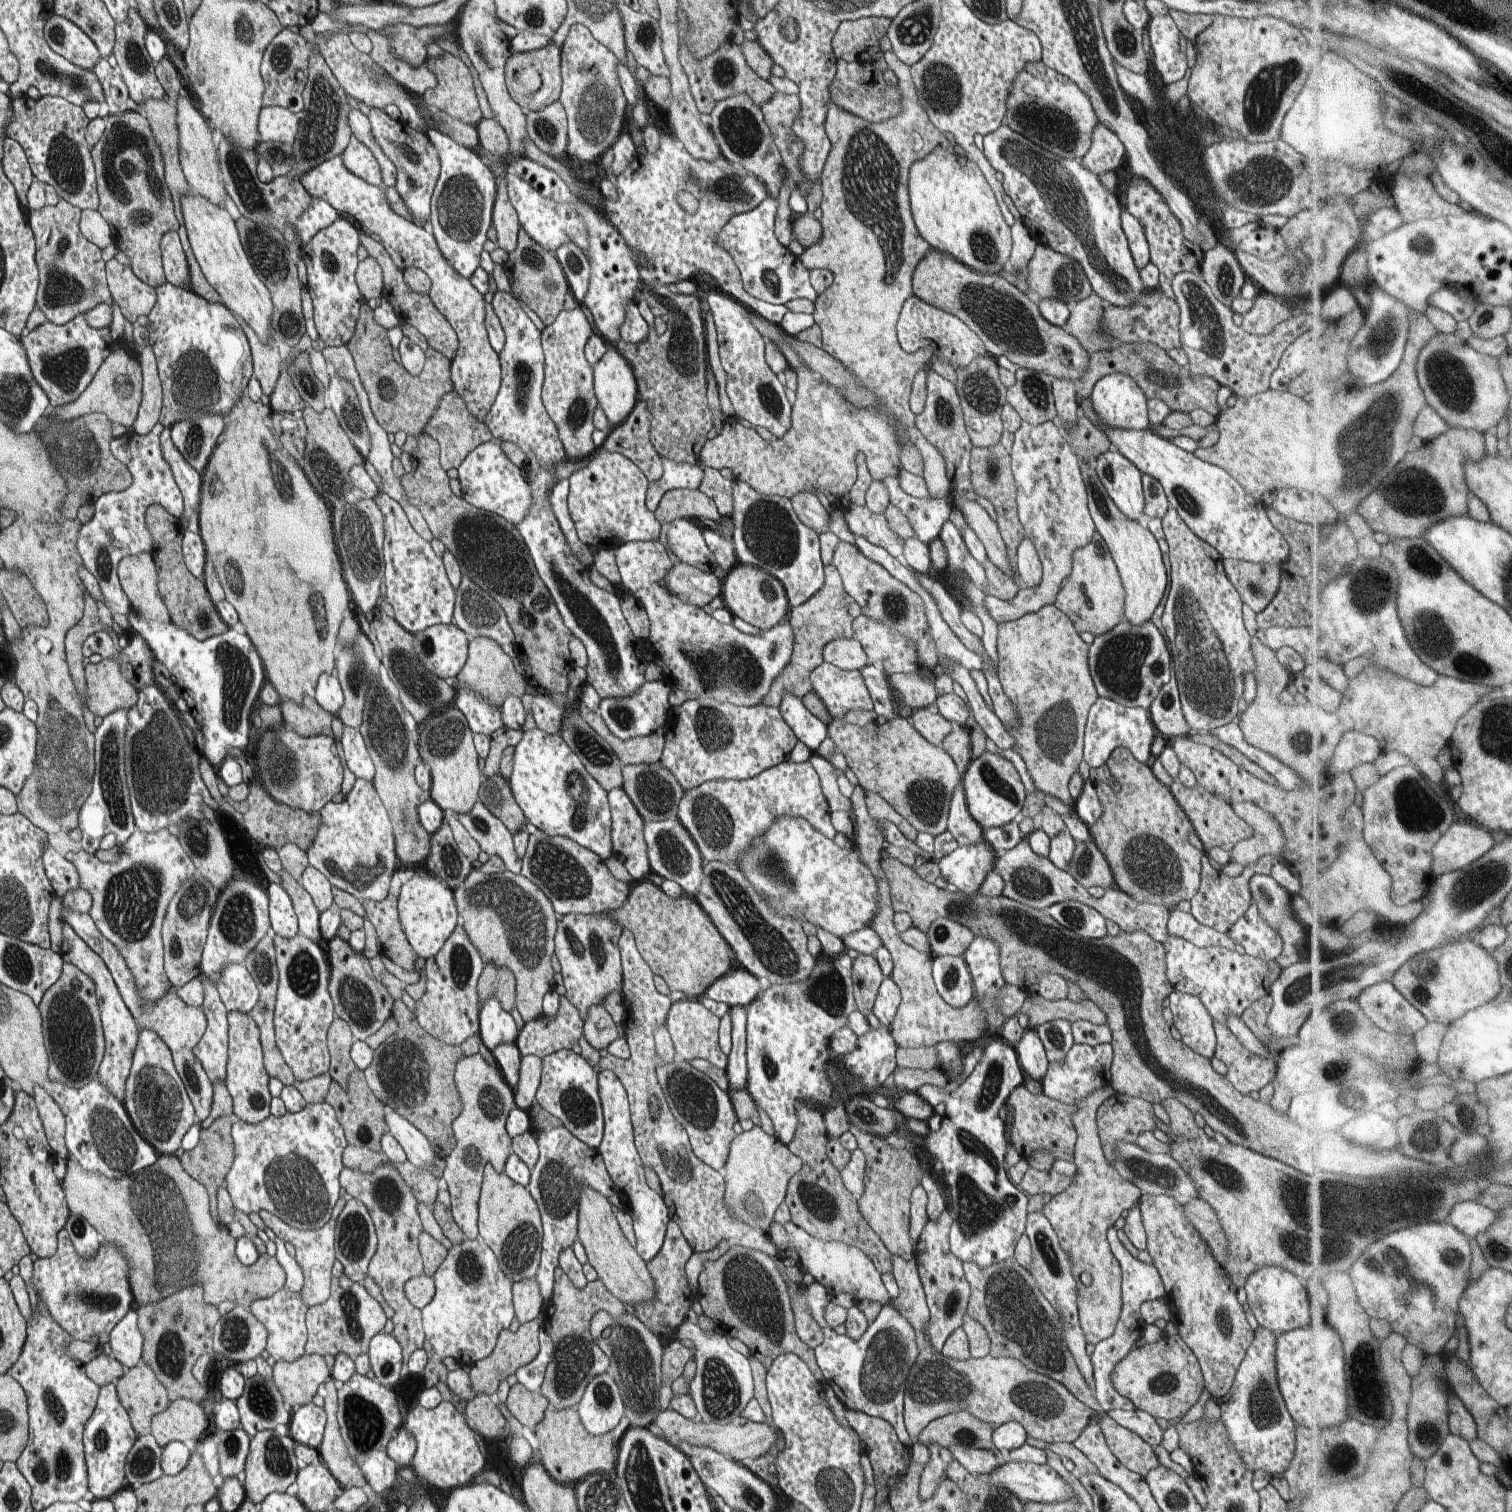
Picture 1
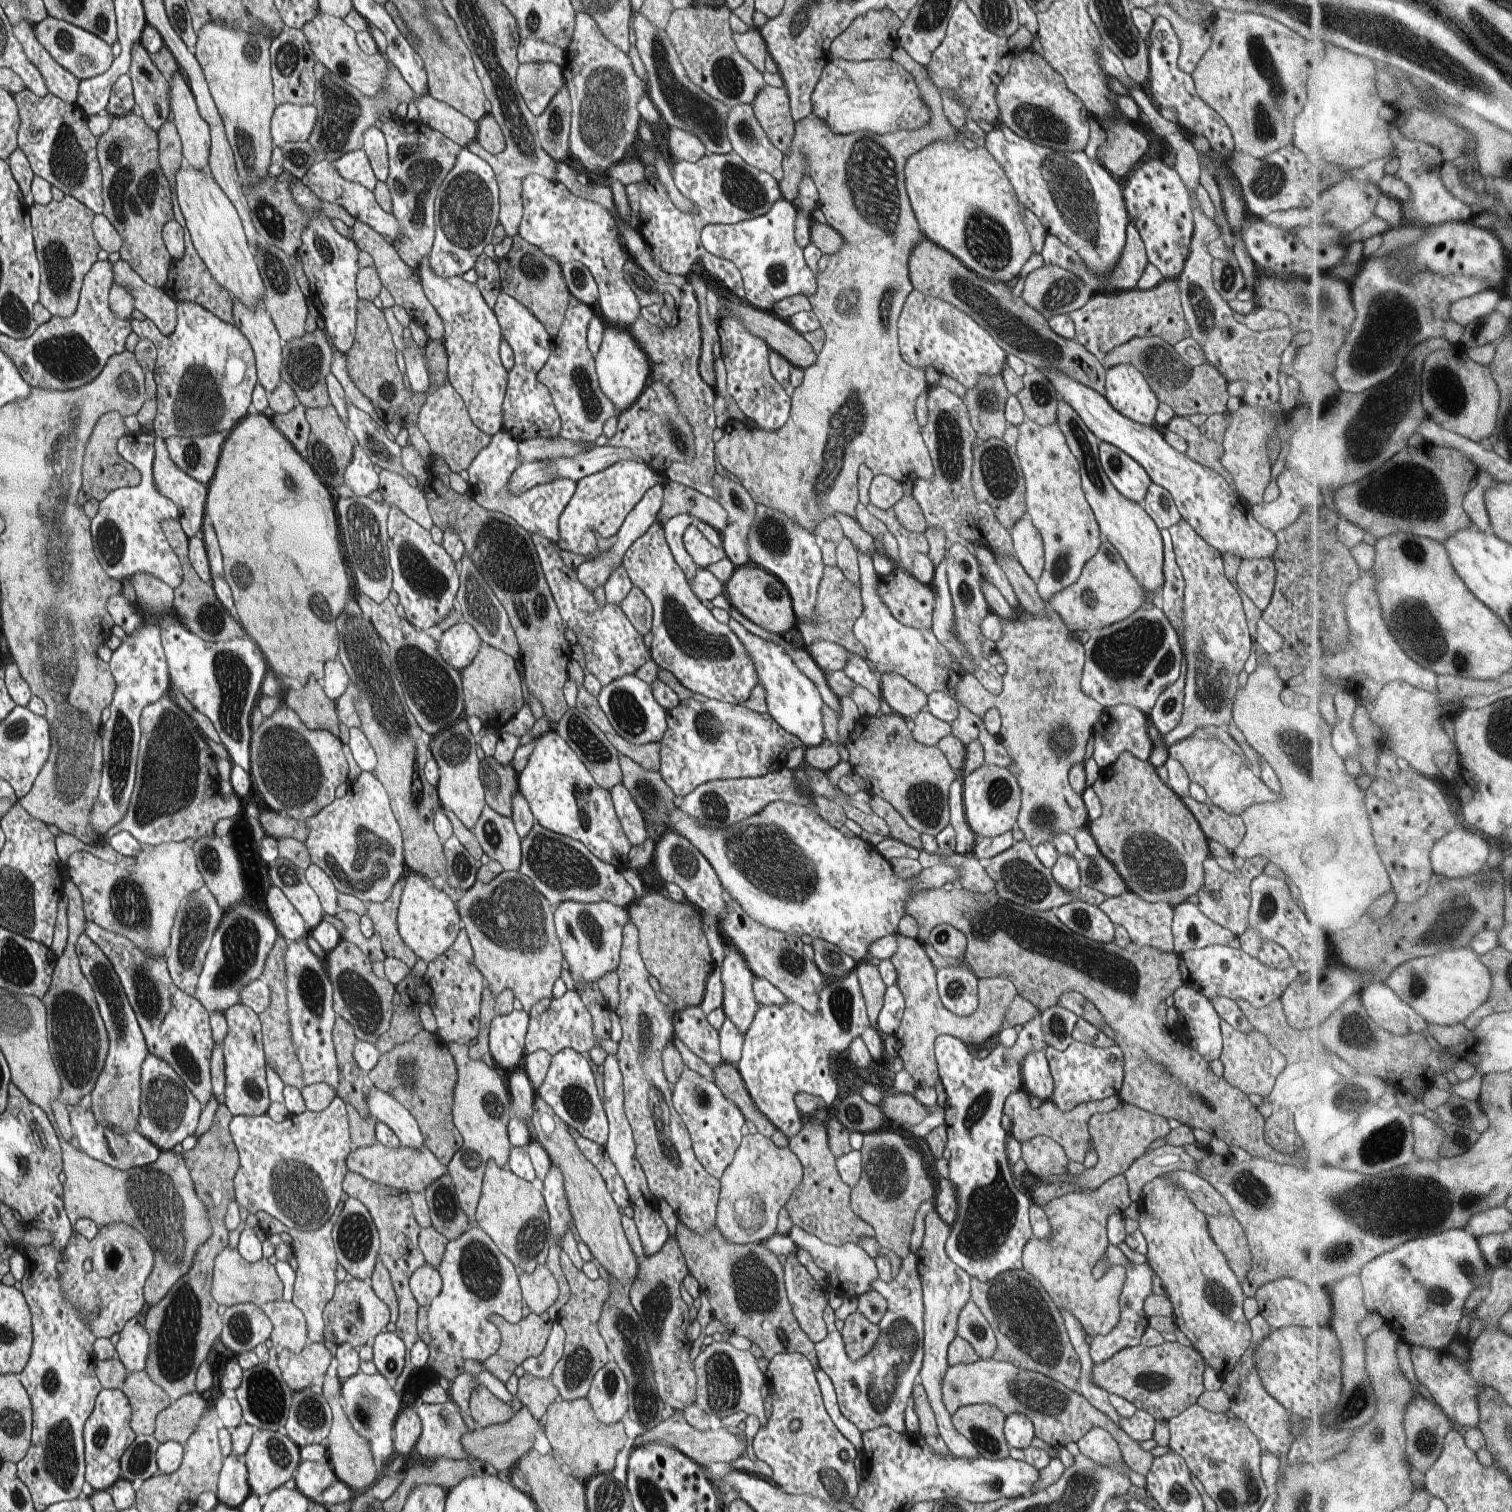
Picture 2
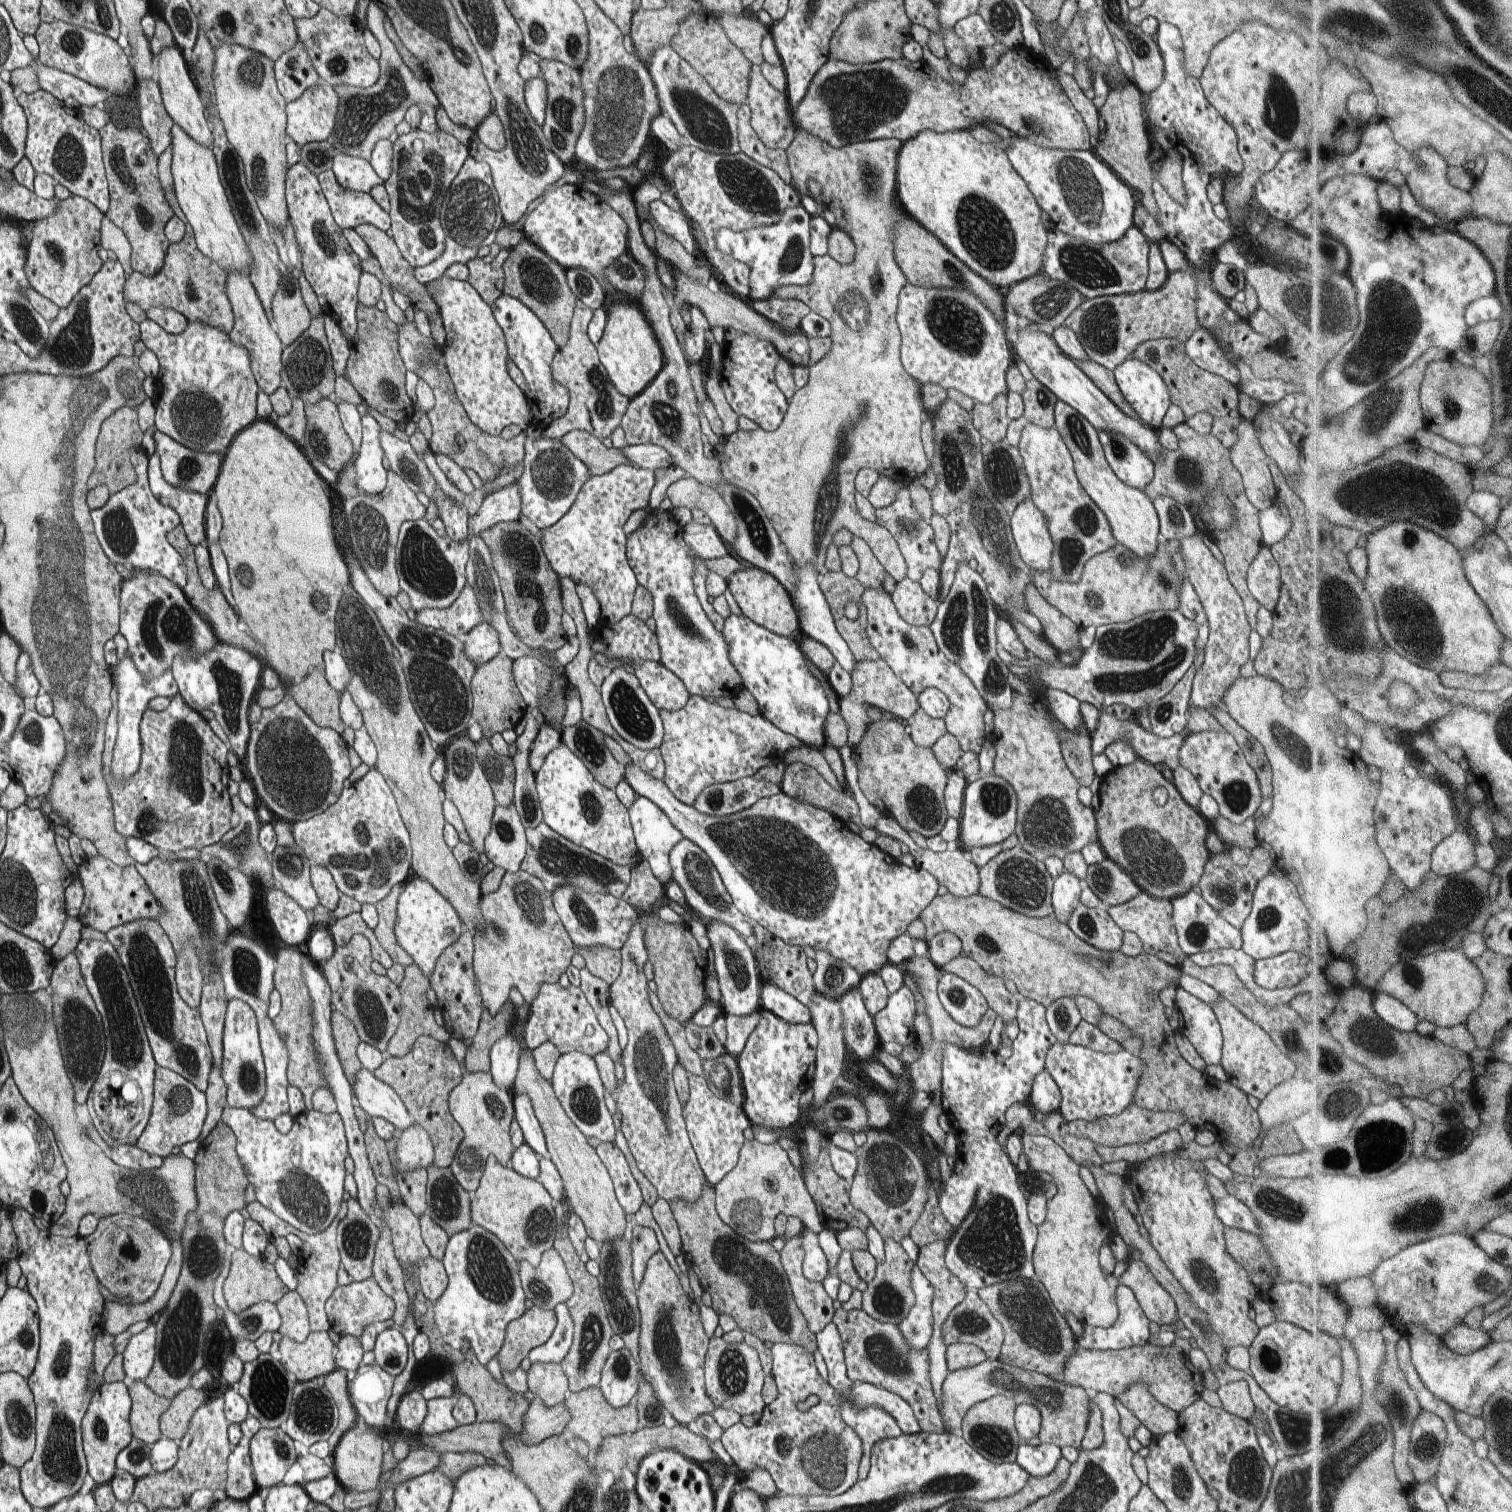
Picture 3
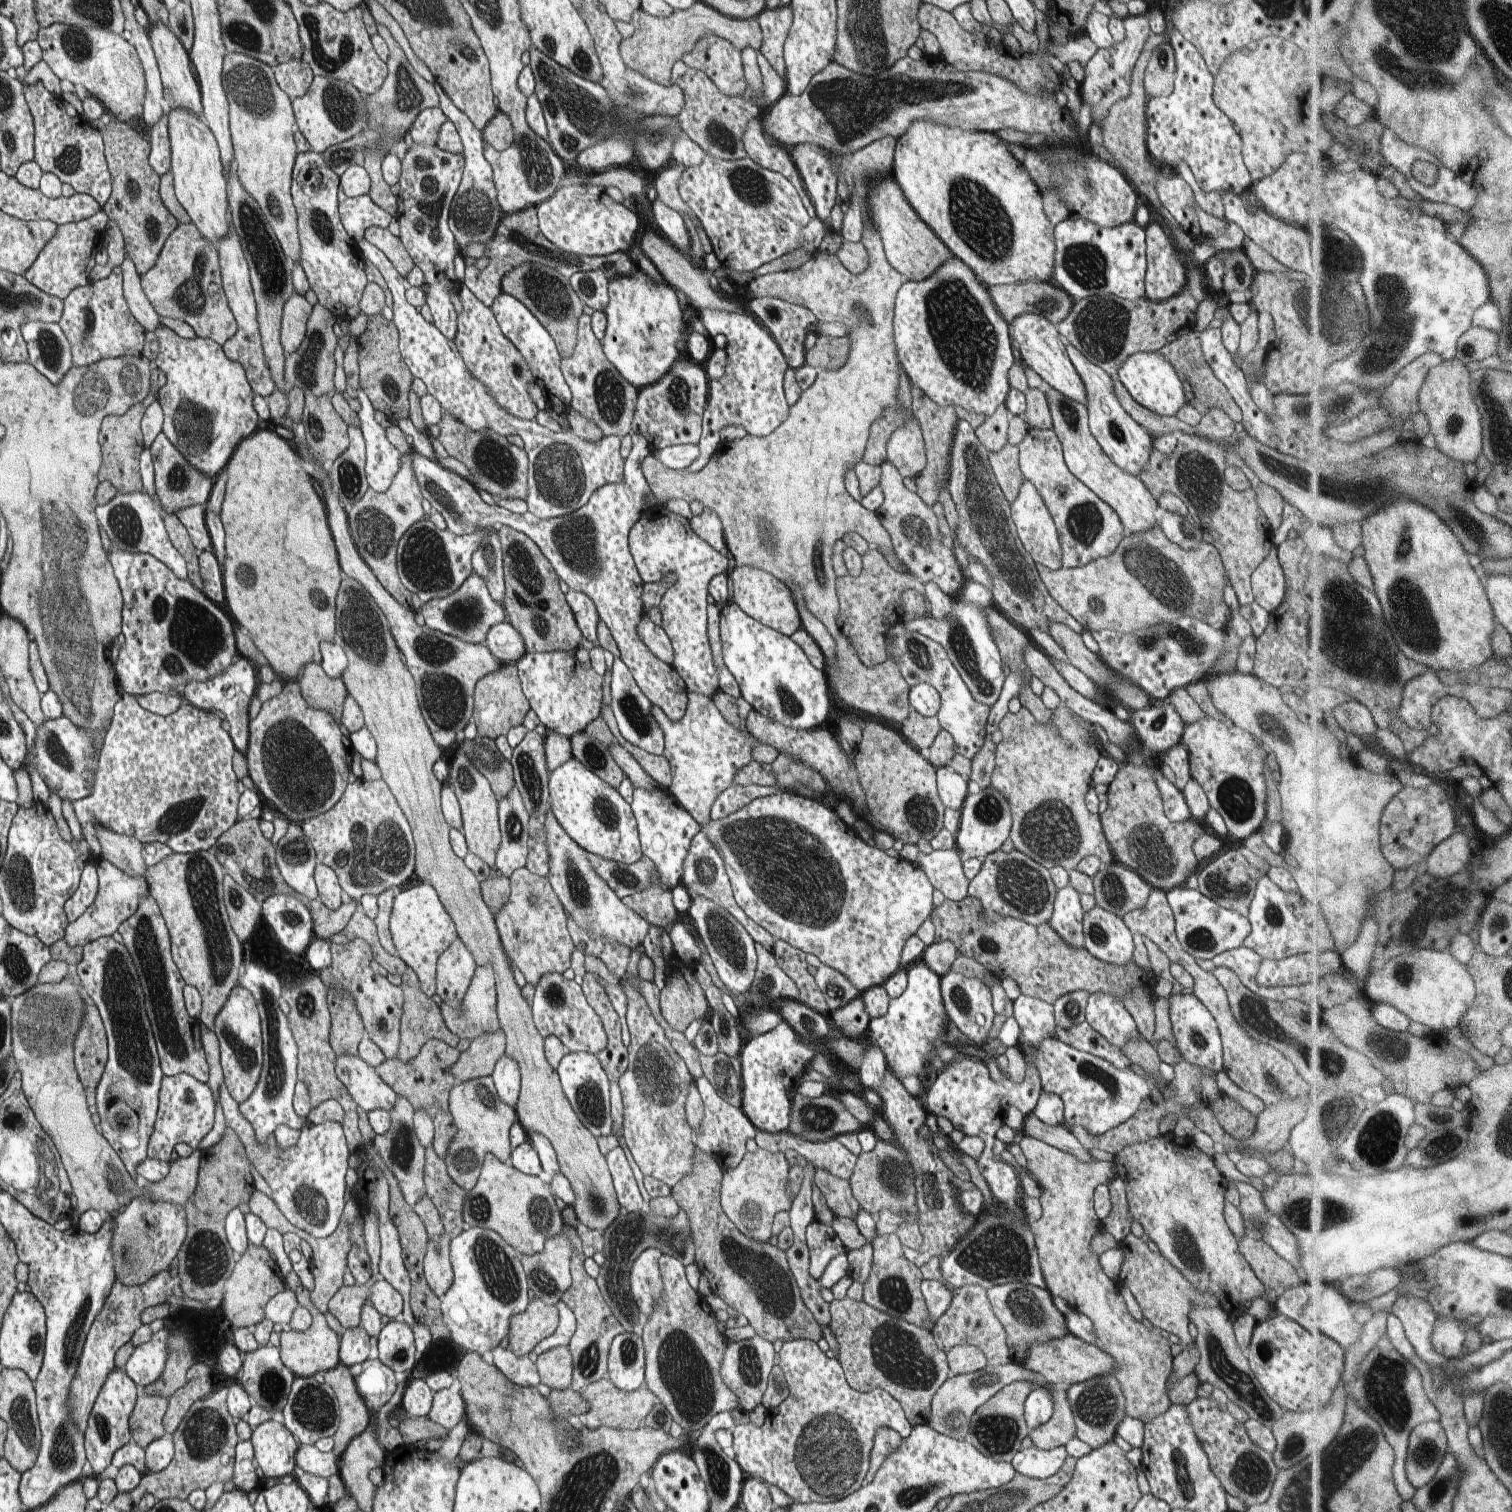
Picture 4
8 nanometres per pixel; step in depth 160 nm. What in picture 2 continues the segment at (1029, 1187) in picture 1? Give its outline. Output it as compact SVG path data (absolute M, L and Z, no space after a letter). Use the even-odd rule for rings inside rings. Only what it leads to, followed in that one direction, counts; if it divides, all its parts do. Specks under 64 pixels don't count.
M1121 1101L1114 1110L1107 1113L1093 1114L1089 1118L1088 1128L1093 1147L1100 1158L1094 1168L1086 1169L1081 1175L1074 1175L1078 1176L1078 1180L1070 1173L1067 1173L1068 1179L1064 1180L1073 1181L1078 1188L1080 1186L1086 1192L1096 1188L1099 1184L1103 1185L1116 1175L1124 1175L1132 1162L1147 1152L1154 1140L1164 1138L1171 1130L1166 1117L1149 1113L1147 1110L1129 1105L1124 1101Z

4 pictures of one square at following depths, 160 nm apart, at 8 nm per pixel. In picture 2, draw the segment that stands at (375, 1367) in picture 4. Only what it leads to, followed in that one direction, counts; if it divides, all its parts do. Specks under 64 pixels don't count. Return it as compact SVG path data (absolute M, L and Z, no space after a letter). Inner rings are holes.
M360 1370L348 1378L341 1388L345 1415L352 1428L370 1443L372 1456L378 1470L386 1468L388 1465L386 1462L392 1458L390 1456L395 1455L392 1454L395 1453L393 1450L393 1426L396 1415L404 1406L401 1402L401 1396L396 1395L392 1387L393 1385L380 1372L365 1374Z

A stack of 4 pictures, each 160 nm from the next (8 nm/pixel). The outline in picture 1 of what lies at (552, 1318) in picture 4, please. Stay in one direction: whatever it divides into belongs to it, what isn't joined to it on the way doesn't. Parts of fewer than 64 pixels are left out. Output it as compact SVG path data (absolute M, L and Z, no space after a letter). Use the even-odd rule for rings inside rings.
M534 1319L522 1323L516 1332L509 1329L502 1329L497 1338L497 1345L494 1347L492 1354L485 1359L479 1360L472 1365L470 1370L470 1380L473 1389L479 1395L484 1393L491 1395L497 1392L499 1384L512 1376L521 1366L532 1362L536 1355L539 1353L539 1334L543 1330L543 1325L540 1320Z

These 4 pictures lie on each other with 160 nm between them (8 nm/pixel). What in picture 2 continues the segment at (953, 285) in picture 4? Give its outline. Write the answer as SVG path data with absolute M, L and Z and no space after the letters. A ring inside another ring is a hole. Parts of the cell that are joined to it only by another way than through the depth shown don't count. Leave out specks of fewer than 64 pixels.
M916 289L908 294L903 304L903 309L897 320L897 336L899 338L899 351L904 362L919 369L934 369L942 375L957 380L967 389L975 387L982 377L1001 375L1007 364L1007 354L1000 348L995 338L992 338L992 335L984 330L983 326L980 326L980 323L944 299L926 296Z

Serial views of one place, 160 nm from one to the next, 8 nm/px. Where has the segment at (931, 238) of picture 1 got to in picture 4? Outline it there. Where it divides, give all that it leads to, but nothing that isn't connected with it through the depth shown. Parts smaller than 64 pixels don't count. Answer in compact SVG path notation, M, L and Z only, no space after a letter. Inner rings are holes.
M916 120L902 136L897 138L891 174L897 180L904 196L918 216L936 233L936 236L950 249L950 252L964 261L986 286L1011 285L1028 281L1048 283L1053 277L1055 265L1055 226L1048 220L1047 214L1044 212L1043 196L1037 184L1030 178L1025 166L1010 153L1006 145L996 133L967 131L958 127L942 126L930 120Z

